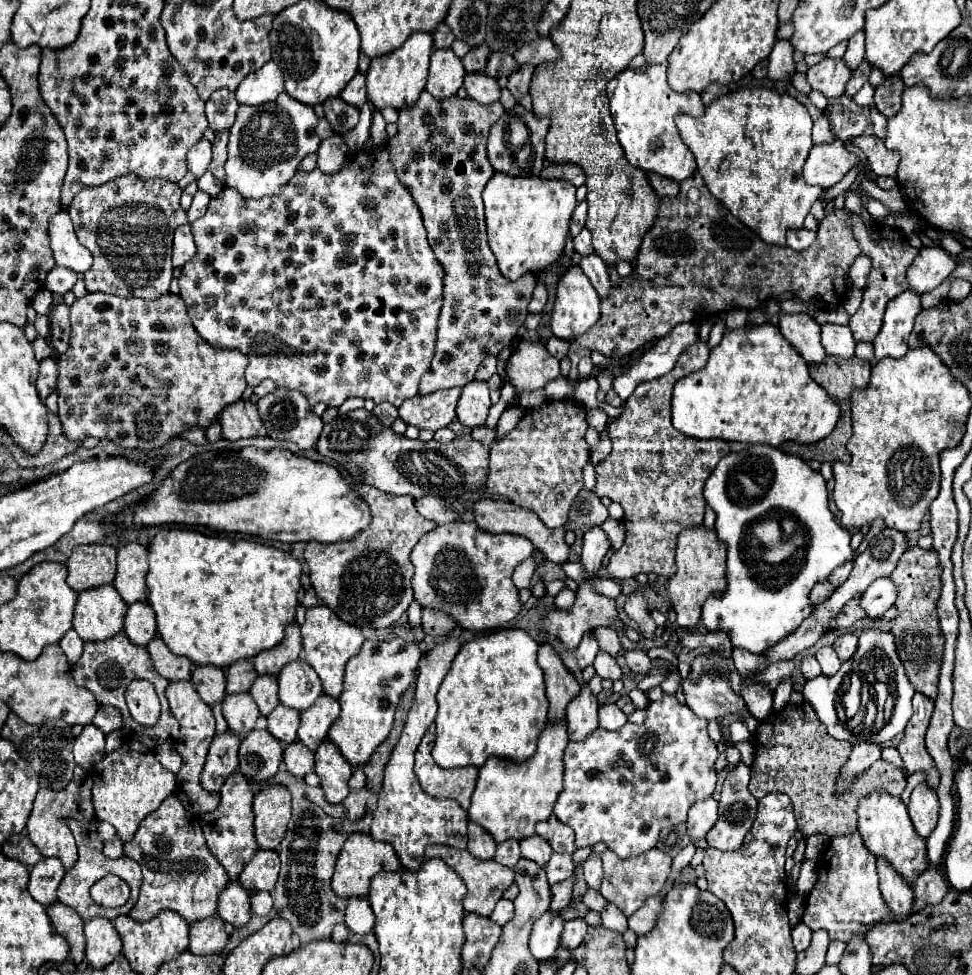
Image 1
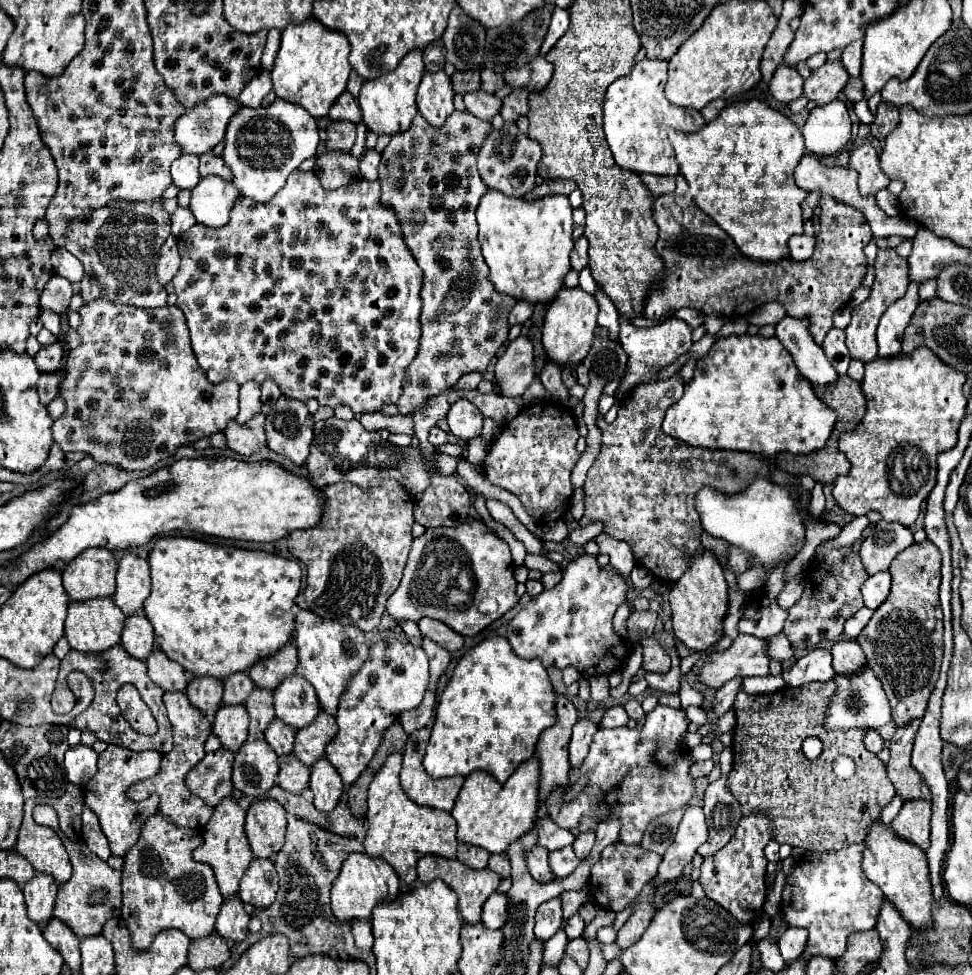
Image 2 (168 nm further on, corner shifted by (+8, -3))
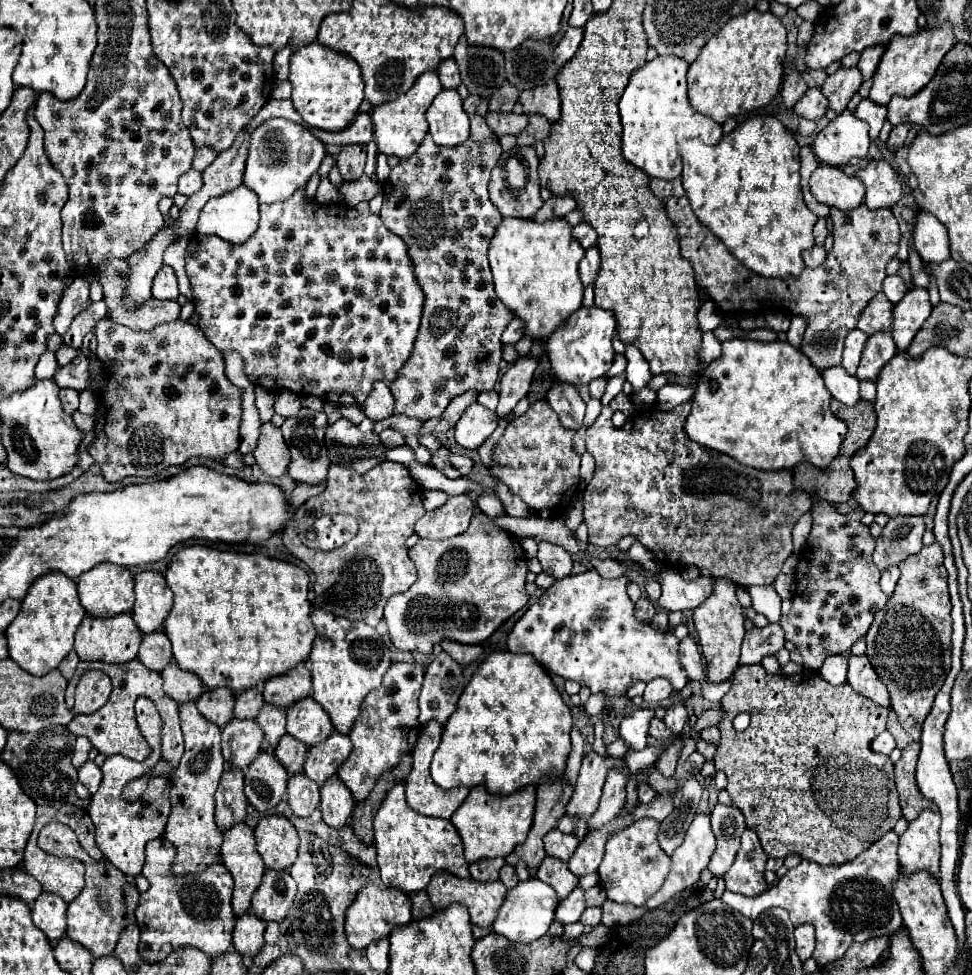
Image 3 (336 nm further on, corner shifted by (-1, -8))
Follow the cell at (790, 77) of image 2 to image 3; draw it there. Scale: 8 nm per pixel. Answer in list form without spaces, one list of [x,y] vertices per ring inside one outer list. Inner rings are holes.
[[[809,89],[799,101],[797,105],[793,107],[793,111],[799,115],[799,117],[805,117],[805,119],[811,119],[811,121],[819,121],[825,111],[827,111],[827,99],[825,95],[821,93],[821,89]]]

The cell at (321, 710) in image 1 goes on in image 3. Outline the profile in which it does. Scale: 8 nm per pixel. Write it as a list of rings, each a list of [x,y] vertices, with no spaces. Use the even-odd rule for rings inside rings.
[[[333,733],[327,741],[319,743],[317,747],[311,747],[305,761],[305,775],[315,781],[319,787],[337,773],[341,763],[351,753],[351,739],[349,735]]]

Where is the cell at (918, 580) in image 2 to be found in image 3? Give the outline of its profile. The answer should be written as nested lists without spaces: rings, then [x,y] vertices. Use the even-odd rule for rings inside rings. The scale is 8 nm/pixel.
[[[939,543],[909,555],[899,563],[899,569],[901,577],[891,599],[881,611],[877,611],[869,631],[865,633],[865,655],[879,679],[887,685],[891,707],[897,713],[901,727],[919,741],[921,725],[951,667],[951,603]]]

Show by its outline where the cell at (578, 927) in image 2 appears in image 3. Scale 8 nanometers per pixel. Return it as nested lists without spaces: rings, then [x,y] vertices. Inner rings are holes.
[[[587,907],[581,915],[581,921],[587,925],[587,927],[595,927],[599,925],[601,921],[601,907]]]

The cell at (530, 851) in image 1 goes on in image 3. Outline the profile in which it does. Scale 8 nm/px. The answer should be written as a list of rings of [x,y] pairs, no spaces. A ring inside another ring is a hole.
[[[553,857],[543,859],[543,863],[537,869],[537,879],[549,883],[557,891],[559,901],[563,901],[579,883],[579,877],[569,871],[567,863]]]

